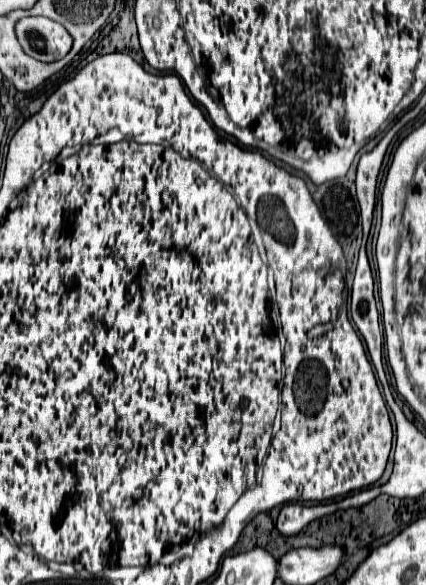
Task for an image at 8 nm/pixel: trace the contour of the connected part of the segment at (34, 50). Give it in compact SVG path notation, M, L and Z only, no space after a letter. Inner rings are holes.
M24 17L16 25L16 35L24 53L44 63L58 61L72 49L72 35L46 17Z

